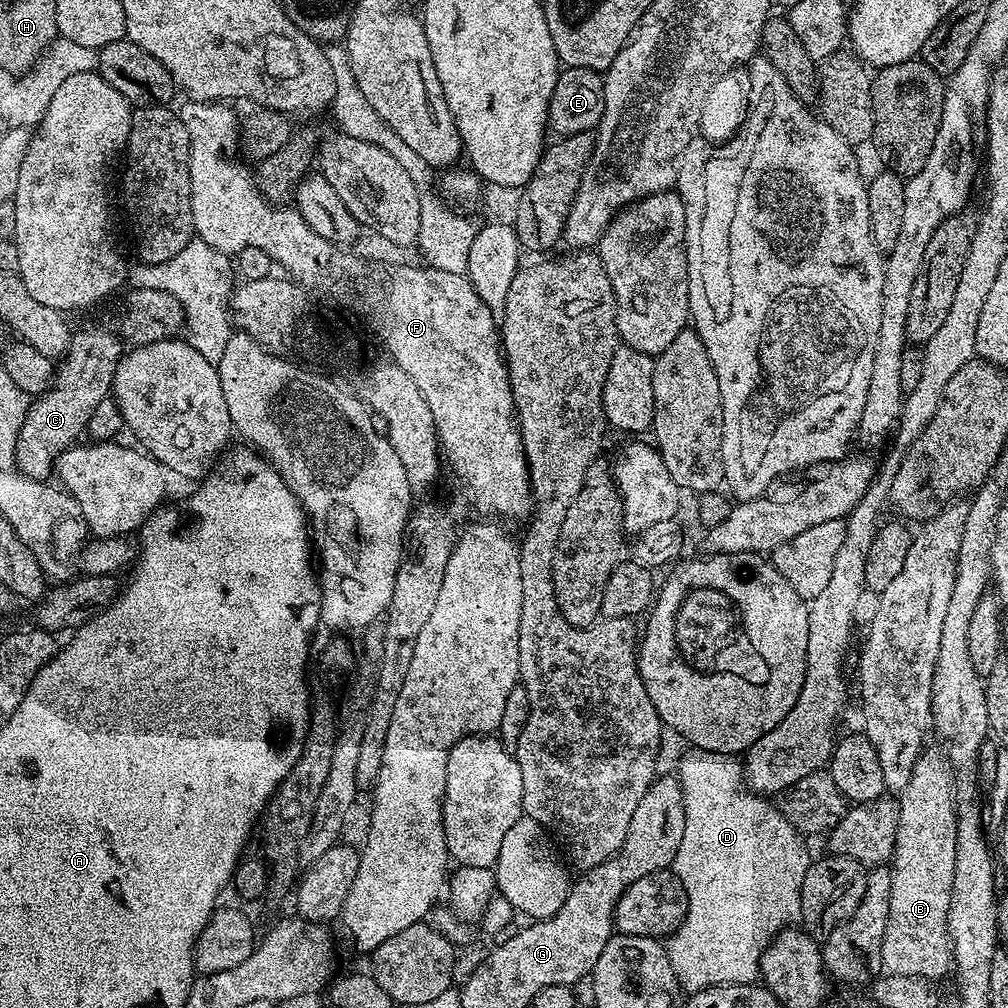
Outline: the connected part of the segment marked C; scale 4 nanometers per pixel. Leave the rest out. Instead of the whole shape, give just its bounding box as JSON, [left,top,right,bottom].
[15,324,125,480]

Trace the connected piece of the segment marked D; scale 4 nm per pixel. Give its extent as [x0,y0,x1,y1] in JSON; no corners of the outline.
[666,750,810,994]

